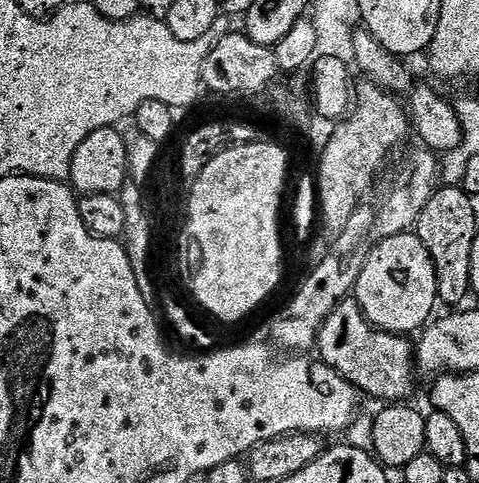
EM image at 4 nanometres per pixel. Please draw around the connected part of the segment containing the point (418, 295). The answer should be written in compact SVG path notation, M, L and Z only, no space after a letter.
M414 233L394 235L378 240L374 245L376 247L368 253L367 260L362 260L353 288L353 297L359 303L363 316L380 331L388 331L394 335L407 337L412 334L410 331L422 332L423 328L432 322L436 314L435 307L437 308L439 303L437 273L425 245L421 245L419 236Z

